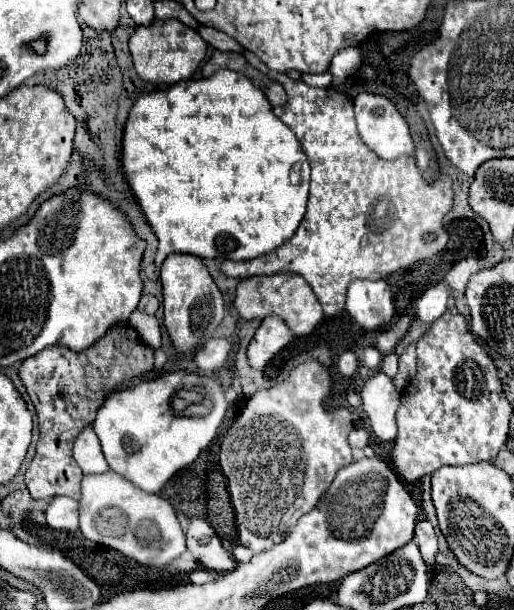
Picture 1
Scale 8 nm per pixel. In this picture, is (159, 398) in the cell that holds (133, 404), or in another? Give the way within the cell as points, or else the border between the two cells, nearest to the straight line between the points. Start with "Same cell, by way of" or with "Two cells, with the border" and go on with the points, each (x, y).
Same cell, by way of (146, 403)

